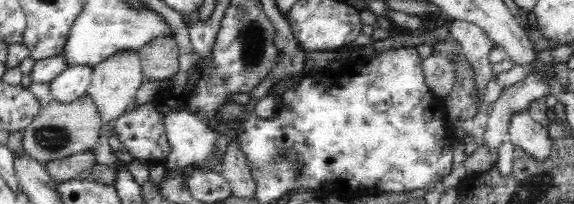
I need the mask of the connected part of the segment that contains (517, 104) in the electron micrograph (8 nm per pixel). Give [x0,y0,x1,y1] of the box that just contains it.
[479,75,548,152]

